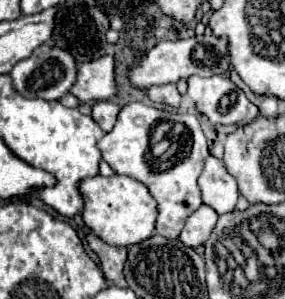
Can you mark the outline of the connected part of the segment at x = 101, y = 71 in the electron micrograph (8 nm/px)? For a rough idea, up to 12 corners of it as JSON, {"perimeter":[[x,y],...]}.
{"perimeter":[[102,56],[78,66],[70,88],[80,102],[116,94],[114,60]]}

